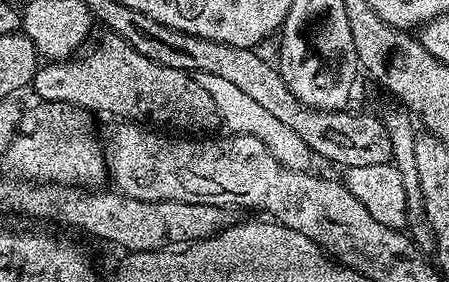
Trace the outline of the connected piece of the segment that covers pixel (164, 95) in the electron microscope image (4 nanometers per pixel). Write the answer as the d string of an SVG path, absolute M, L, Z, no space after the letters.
M105 30L101 33L103 34L96 44L90 43L85 49L66 60L50 61L38 67L33 76L31 90L38 95L37 98L40 101L59 101L63 104L75 105L88 112L105 112L117 116L113 118L127 122L152 124L152 121L155 123L152 125L155 126L167 124L175 127L172 129L193 134L211 134L217 130L215 129L217 126L220 127L221 116L213 97L201 87L194 75L180 69L163 66L143 56L115 32Z

